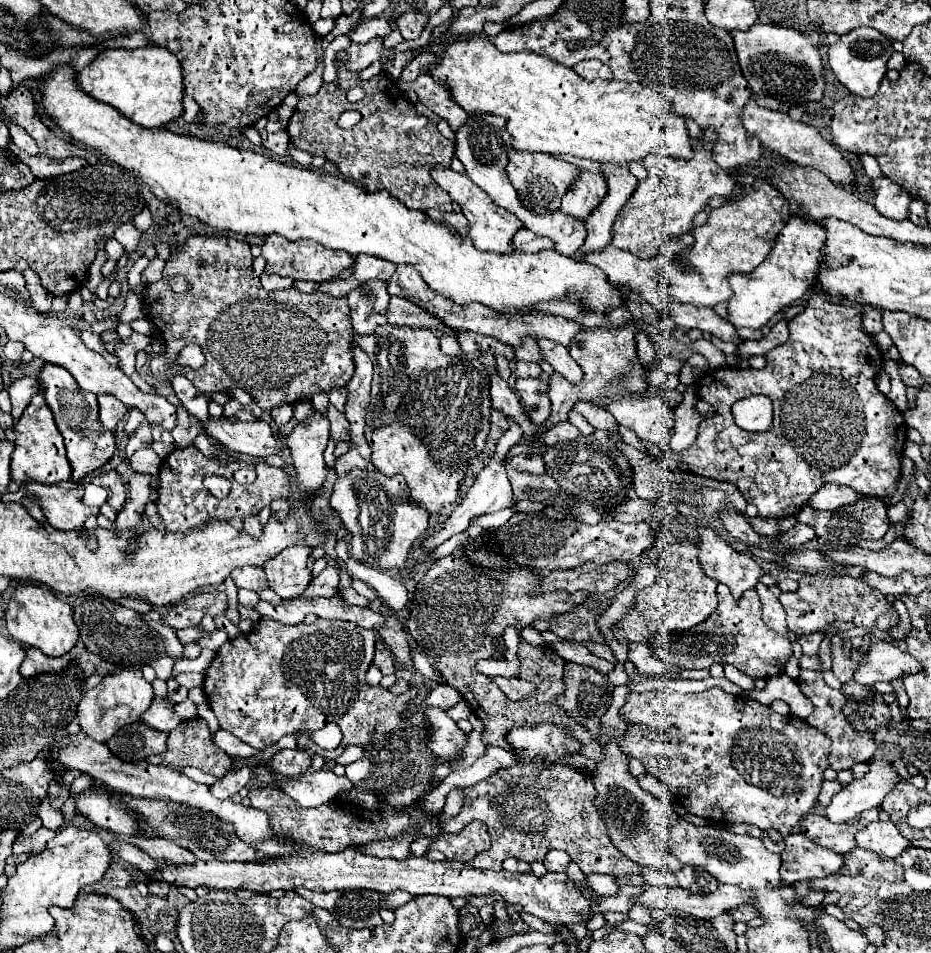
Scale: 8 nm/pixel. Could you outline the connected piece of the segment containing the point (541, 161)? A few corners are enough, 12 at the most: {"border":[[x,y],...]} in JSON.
{"border":[[509,149],[507,175],[521,203],[555,211],[577,167]]}

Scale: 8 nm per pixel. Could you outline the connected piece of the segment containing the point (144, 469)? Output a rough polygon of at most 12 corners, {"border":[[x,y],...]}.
{"border":[[139,449],[131,455],[137,473],[157,475],[161,459],[153,449]]}

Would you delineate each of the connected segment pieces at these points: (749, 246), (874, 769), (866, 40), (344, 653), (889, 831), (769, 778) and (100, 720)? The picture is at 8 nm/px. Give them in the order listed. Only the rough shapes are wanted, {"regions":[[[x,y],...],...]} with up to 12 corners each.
{"regions":[[[763,179],[693,229],[673,297],[715,307],[753,271],[789,217]],[[889,759],[869,763],[825,807],[831,821],[879,807],[899,773]],[[855,27],[829,47],[829,65],[851,93],[871,97],[893,45]],[[261,619],[215,653],[205,695],[255,749],[337,723],[387,745],[409,703],[367,683],[375,633]],[[891,821],[857,831],[857,847],[897,857],[909,847]],[[723,689],[629,693],[619,742],[689,813],[787,837],[829,737]],[[141,669],[105,675],[77,705],[97,743],[153,701]]]}

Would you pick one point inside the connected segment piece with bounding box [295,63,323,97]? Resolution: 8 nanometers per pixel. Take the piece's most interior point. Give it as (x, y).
(311, 84)

